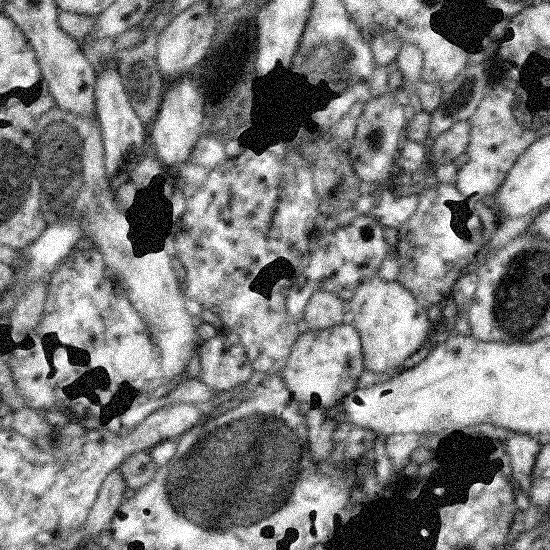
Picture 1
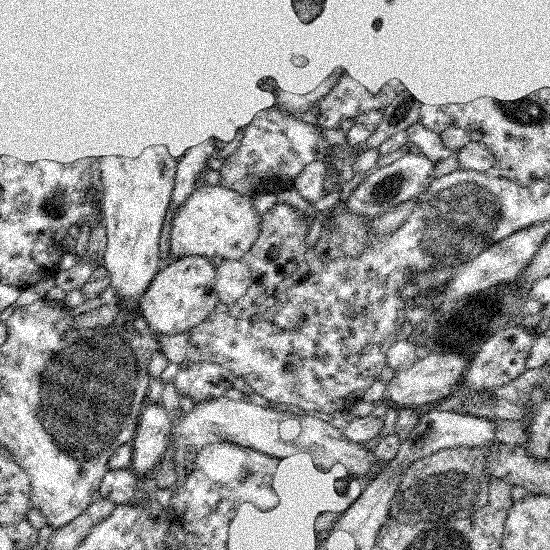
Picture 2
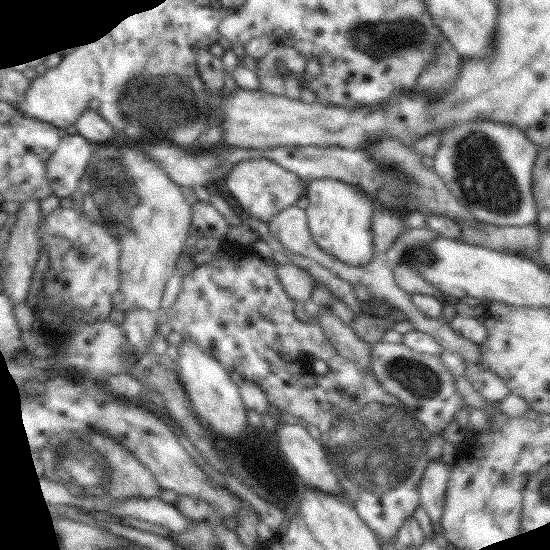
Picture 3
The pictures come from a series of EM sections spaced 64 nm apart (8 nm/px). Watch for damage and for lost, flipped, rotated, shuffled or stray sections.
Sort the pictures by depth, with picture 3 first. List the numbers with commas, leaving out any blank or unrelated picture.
3, 2, 1

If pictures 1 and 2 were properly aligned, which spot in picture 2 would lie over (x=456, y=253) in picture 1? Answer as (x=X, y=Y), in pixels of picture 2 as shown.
(x=257, y=140)

